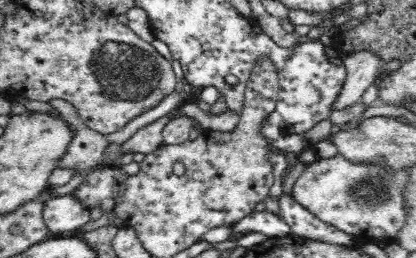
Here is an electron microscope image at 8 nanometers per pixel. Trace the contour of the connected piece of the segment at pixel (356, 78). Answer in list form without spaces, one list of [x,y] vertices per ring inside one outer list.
[[[372,51],[355,52],[342,60],[346,69],[346,78],[342,90],[336,94],[336,100],[330,106],[330,112],[361,102],[362,94],[374,83],[380,68],[380,57],[374,55]]]

